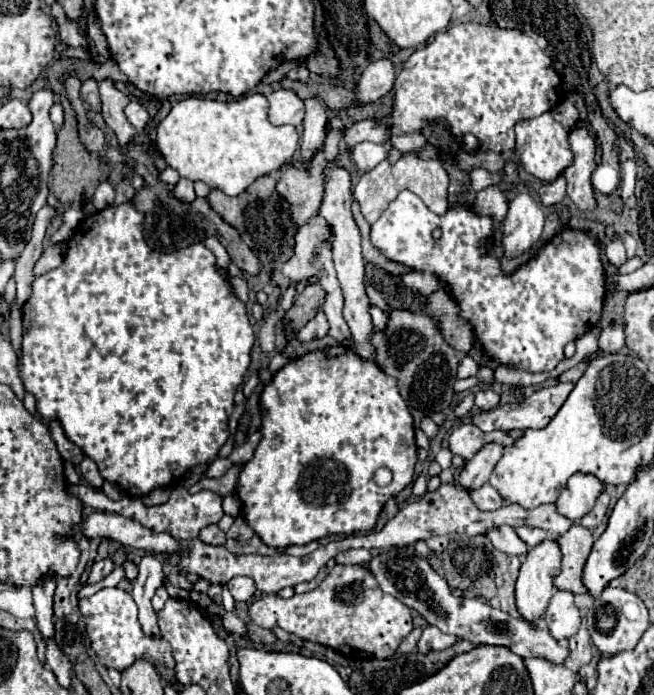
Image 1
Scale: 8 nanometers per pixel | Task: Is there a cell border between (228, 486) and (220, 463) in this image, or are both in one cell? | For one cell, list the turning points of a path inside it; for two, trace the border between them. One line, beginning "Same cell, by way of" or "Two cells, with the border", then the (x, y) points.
Two cells, with the border (202, 478), (219, 479), (221, 478), (221, 476), (224, 476), (234, 465)

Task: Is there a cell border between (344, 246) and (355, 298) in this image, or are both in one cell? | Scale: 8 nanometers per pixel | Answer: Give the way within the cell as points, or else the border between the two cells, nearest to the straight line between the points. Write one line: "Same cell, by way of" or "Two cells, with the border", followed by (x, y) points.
Same cell, by way of (353, 272)

